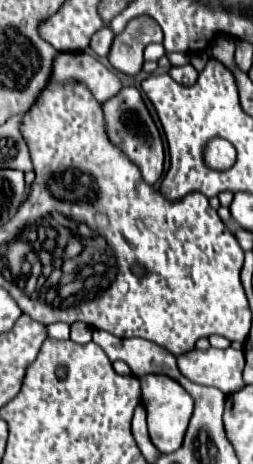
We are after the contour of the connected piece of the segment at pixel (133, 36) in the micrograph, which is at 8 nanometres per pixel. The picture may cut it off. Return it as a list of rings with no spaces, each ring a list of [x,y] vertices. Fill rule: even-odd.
[[[148,16],[134,18],[128,22],[126,30],[114,38],[108,60],[118,72],[138,74],[142,70],[142,52],[146,46],[162,43],[163,38],[162,29],[154,19]]]

